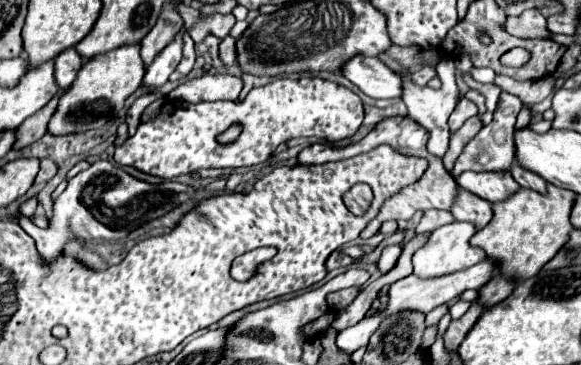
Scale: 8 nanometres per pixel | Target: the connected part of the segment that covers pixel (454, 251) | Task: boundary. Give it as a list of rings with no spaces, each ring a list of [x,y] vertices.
[[[450,223],[450,225],[444,225],[440,229],[436,229],[434,233],[430,233],[428,241],[412,257],[414,275],[418,275],[420,279],[442,277],[442,275],[450,275],[450,273],[468,269],[468,267],[484,261],[486,259],[486,253],[480,247],[472,247],[468,243],[474,233],[476,233],[476,229],[470,223]]]

